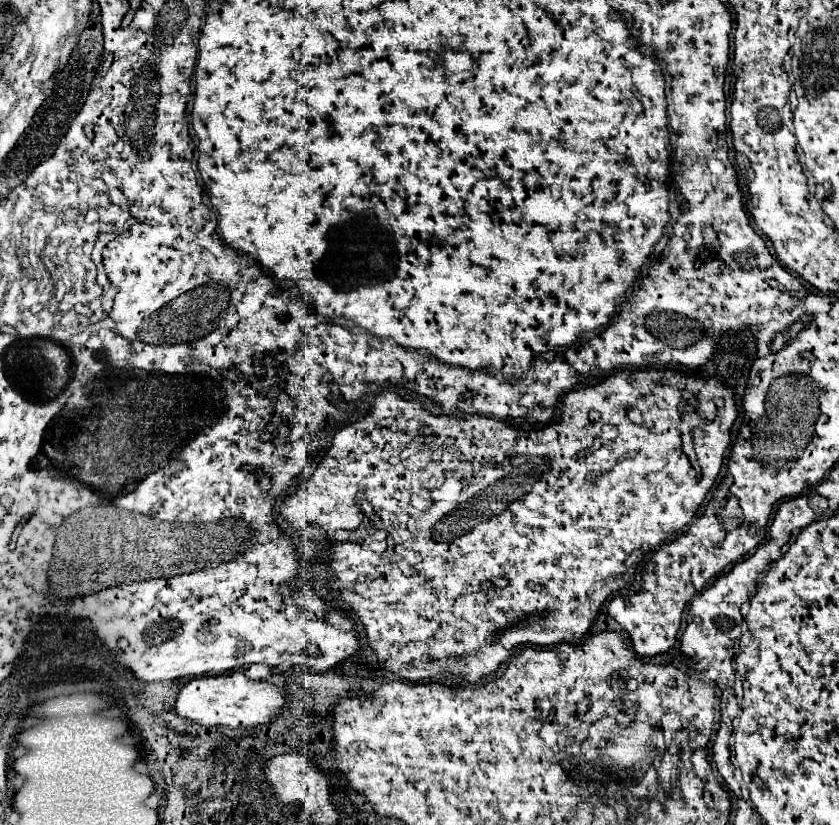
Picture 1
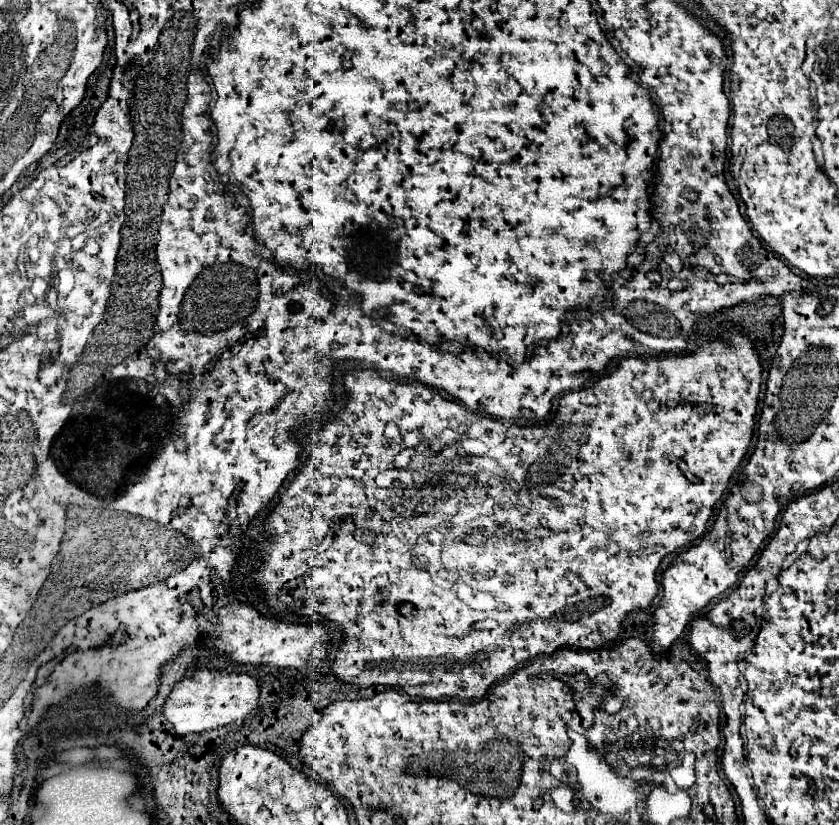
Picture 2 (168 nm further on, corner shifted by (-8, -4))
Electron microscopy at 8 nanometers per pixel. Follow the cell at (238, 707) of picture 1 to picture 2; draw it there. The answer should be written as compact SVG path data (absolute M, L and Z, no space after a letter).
M200 669L190 679L182 679L174 685L170 697L166 699L164 715L174 725L178 735L200 733L244 721L258 707L258 699L260 689L254 677L246 673L220 673Z

